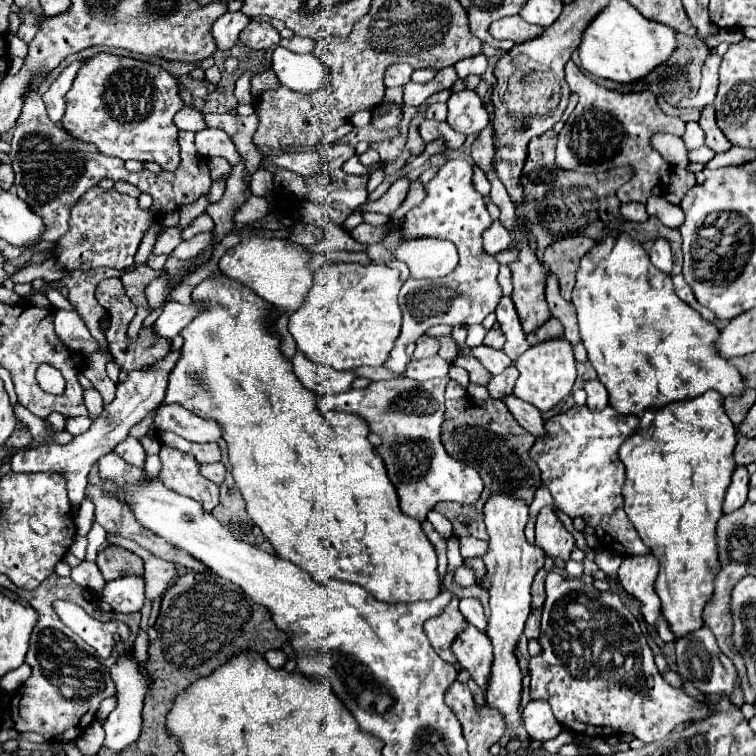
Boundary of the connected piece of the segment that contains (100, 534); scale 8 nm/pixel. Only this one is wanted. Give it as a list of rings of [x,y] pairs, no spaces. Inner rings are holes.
[[[92,523],[92,528],[87,535],[88,546],[86,551],[86,561],[95,562],[98,551],[106,541],[106,531],[99,524]]]

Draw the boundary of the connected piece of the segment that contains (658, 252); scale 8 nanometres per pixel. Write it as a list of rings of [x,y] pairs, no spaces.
[[[658,237],[654,241],[654,247],[650,249],[650,261],[664,273],[672,271],[672,251],[670,251],[670,241],[664,237]]]

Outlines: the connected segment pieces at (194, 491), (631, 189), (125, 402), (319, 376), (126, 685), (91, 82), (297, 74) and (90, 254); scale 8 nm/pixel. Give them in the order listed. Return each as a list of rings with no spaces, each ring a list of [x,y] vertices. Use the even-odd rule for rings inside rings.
[[[162,445],[160,459],[162,459],[160,479],[168,489],[174,489],[180,495],[196,499],[206,511],[212,511],[218,505],[218,485],[200,475],[198,461],[192,455]]]
[[[572,59],[566,63],[566,81],[570,85],[570,91],[578,93],[580,99],[576,109],[564,123],[562,131],[558,133],[556,163],[562,169],[572,169],[580,173],[598,173],[612,167],[632,167],[632,179],[616,191],[616,197],[622,203],[646,203],[646,199],[654,195],[658,187],[662,187],[660,183],[670,171],[670,165],[660,157],[658,151],[650,147],[650,135],[656,131],[664,131],[682,137],[684,121],[680,117],[664,115],[658,109],[652,91],[618,93],[600,87],[596,81],[586,77]]]
[[[170,351],[164,359],[160,359],[156,363],[156,367],[146,369],[146,371],[132,371],[124,383],[118,383],[114,401],[104,405],[102,413],[96,419],[92,419],[92,425],[86,433],[74,437],[66,445],[52,443],[52,445],[42,445],[42,447],[34,447],[34,449],[26,449],[26,451],[16,453],[12,457],[12,471],[16,471],[16,473],[34,473],[34,471],[62,473],[68,479],[70,503],[80,505],[80,501],[84,499],[84,489],[88,485],[86,475],[88,475],[92,463],[96,463],[104,453],[114,451],[114,447],[122,439],[128,437],[130,429],[136,423],[140,423],[152,409],[156,409],[158,403],[162,403],[164,393],[166,393],[166,385],[168,385],[168,373],[172,371],[178,357],[180,357],[180,351]]]
[[[296,353],[292,357],[294,363],[294,373],[296,377],[316,395],[336,395],[342,391],[352,389],[352,381],[358,379],[354,371],[334,371],[332,367],[326,365],[316,365],[308,361],[302,353]]]
[[[134,655],[118,659],[118,663],[110,669],[110,675],[112,675],[112,681],[116,683],[118,707],[106,719],[104,747],[114,751],[114,753],[122,753],[122,751],[126,751],[126,747],[130,747],[132,743],[138,741],[138,735],[142,731],[142,701],[144,701],[144,695],[146,695],[146,681],[138,671]]]
[[[98,53],[84,61],[74,79],[74,87],[66,93],[66,113],[62,117],[62,127],[78,141],[92,143],[110,157],[136,159],[136,161],[156,161],[164,171],[174,171],[180,163],[178,153],[178,127],[174,125],[174,115],[184,107],[180,97],[178,81],[160,65],[146,61],[116,57],[110,53]]]
[[[276,47],[272,55],[272,69],[284,87],[298,93],[312,95],[328,83],[324,63],[312,53],[300,55],[284,47]]]
[[[92,187],[72,207],[70,229],[60,241],[56,241],[56,259],[68,271],[92,271],[96,267],[130,267],[144,235],[152,229],[154,223],[154,211],[140,209],[138,199],[122,195],[116,189],[106,191],[102,187]]]

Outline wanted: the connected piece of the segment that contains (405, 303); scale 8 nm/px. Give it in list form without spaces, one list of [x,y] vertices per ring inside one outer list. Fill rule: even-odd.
[[[452,159],[444,163],[436,177],[424,185],[426,197],[424,201],[406,213],[404,219],[404,235],[406,237],[438,237],[448,239],[456,245],[460,263],[458,267],[446,275],[444,279],[436,281],[416,281],[406,279],[398,303],[404,313],[402,333],[386,361],[386,367],[394,373],[404,373],[408,355],[406,345],[416,341],[420,335],[426,333],[428,327],[446,323],[446,325],[476,325],[482,323],[488,313],[492,313],[502,297],[502,289],[496,281],[498,275],[498,261],[482,249],[482,231],[490,225],[492,217],[486,211],[482,195],[472,187],[472,163],[464,159]]]

